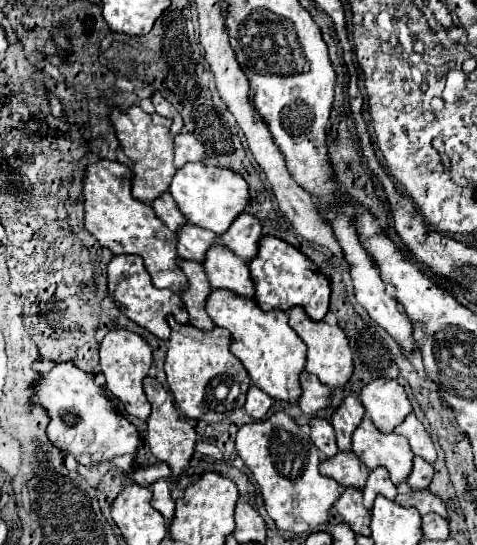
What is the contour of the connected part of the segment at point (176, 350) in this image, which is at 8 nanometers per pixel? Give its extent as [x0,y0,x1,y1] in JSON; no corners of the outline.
[165,315,273,423]

